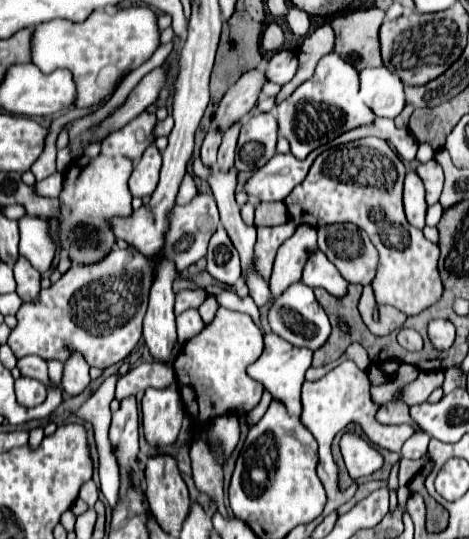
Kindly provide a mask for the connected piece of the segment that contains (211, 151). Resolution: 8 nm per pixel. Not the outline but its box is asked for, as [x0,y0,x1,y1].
[201,129,221,165]

